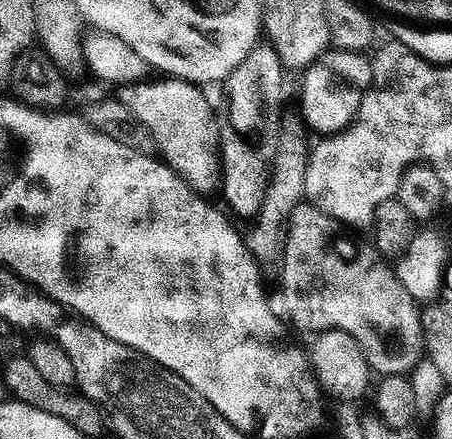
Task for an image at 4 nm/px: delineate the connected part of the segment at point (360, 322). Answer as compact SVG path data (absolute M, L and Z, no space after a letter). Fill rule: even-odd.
M317 210L315 215L315 251L307 251L307 299L299 303L299 299L291 299L291 283L287 283L287 262L283 261L279 266L279 293L272 292L269 297L269 309L284 322L291 324L301 331L307 331L310 335L318 335L327 331L341 331L348 333L362 347L366 361L372 372L378 376L407 375L412 368L424 358L423 330L421 329L419 307L417 301L409 294L407 286L388 268L390 267L376 251L374 246L362 246L358 250L357 258L352 261L341 259L335 252L329 251L330 239L334 234L335 221L327 214Z

